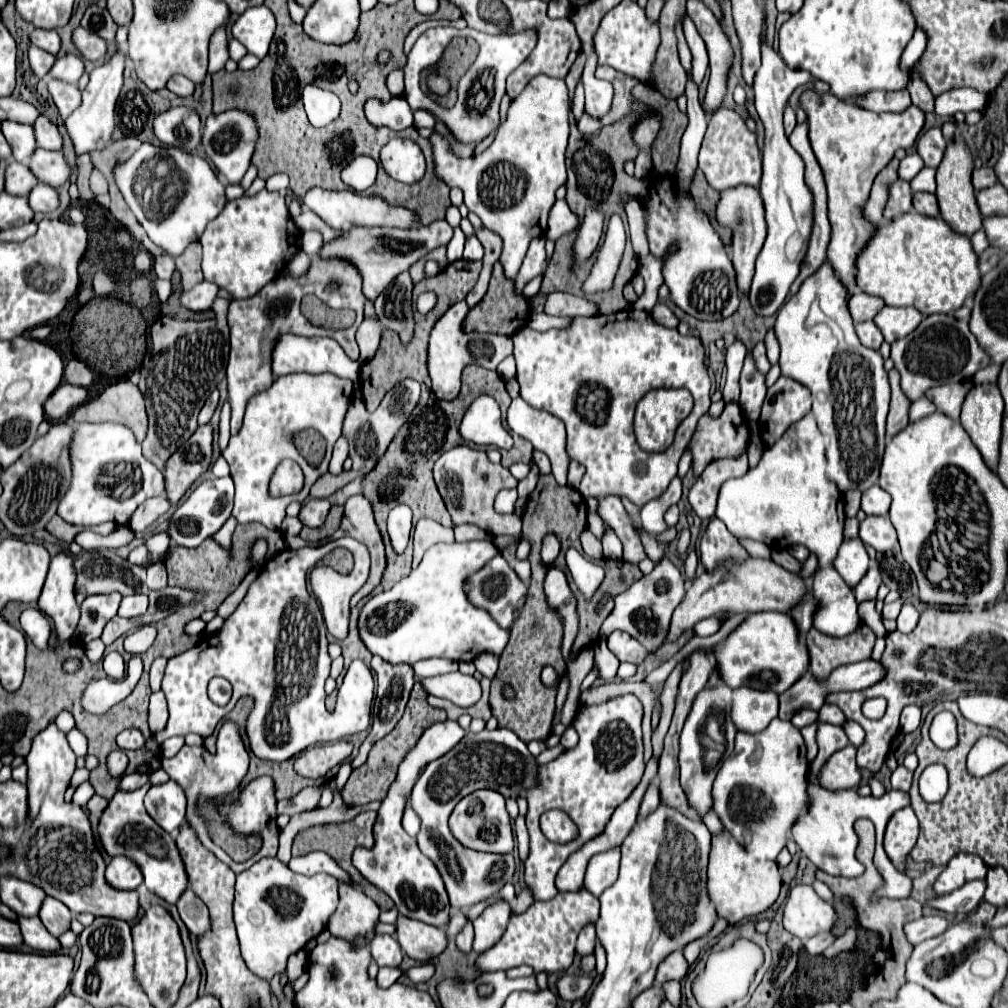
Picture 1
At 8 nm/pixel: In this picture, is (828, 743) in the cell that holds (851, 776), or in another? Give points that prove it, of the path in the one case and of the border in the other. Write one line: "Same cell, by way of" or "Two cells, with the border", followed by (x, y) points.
Two cells, with the border (820, 786), (820, 772), (831, 758), (831, 755), (834, 755), (837, 751), (844, 749), (850, 744)

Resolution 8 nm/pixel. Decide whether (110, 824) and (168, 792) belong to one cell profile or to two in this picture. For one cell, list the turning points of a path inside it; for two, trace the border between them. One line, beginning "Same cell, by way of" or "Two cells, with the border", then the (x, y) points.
Two cells, with the border (152, 787), (147, 791), (144, 798), (147, 813), (155, 820), (155, 823), (159, 824), (159, 827), (162, 827), (167, 833), (174, 836)

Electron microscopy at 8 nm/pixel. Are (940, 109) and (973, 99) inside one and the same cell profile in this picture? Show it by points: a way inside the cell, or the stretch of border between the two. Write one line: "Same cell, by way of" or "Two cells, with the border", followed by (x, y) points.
Same cell, by way of (954, 106)

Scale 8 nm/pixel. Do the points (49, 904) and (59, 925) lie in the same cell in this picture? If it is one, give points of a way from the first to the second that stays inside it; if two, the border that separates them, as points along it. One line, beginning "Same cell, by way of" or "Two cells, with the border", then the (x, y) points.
Same cell, by way of (52, 915)

